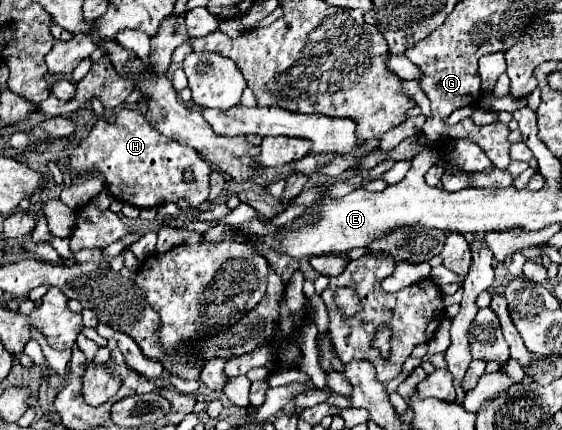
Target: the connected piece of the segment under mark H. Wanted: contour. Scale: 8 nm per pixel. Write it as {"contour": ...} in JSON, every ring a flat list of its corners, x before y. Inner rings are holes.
{"contour":[[120,109,116,123,106,123,100,119,90,131,88,139,74,149,70,167,74,167,78,173,100,173,106,179,106,189,112,197,138,209,160,207,170,201,176,203,178,199,186,199,190,205,198,207,210,193,210,167,200,153,172,141,170,137,164,137,144,119,140,111,134,109],[188,169,194,173,192,183,184,183,184,173]]}

